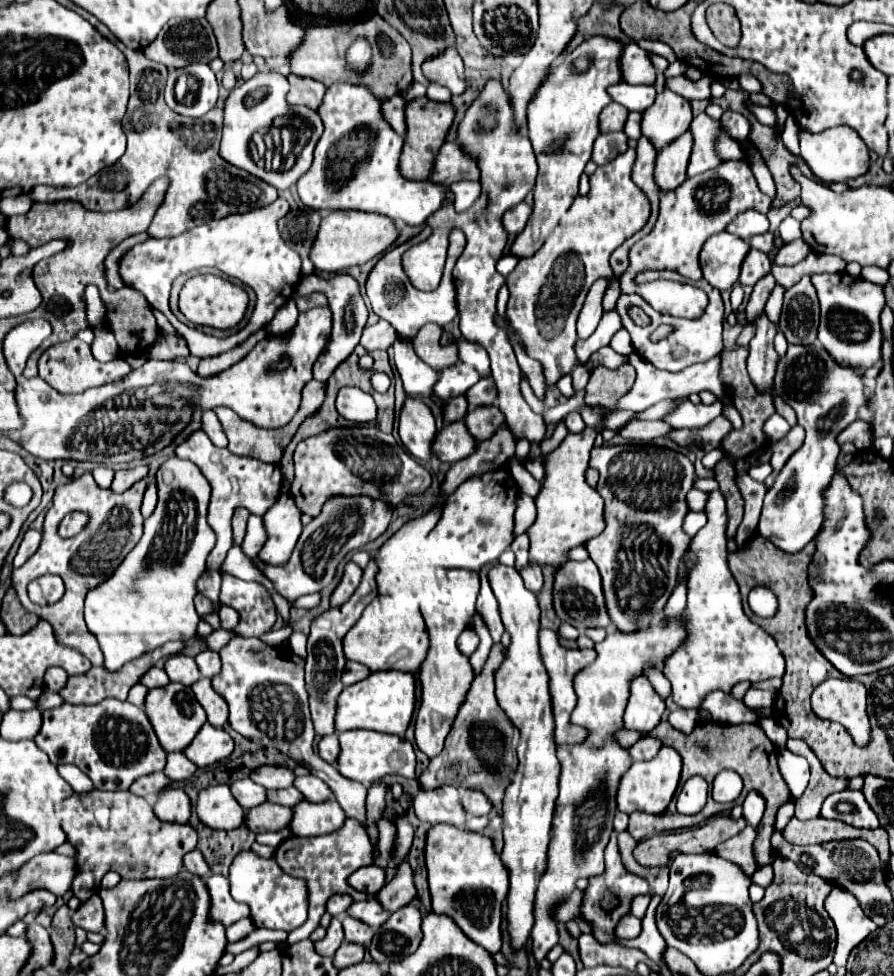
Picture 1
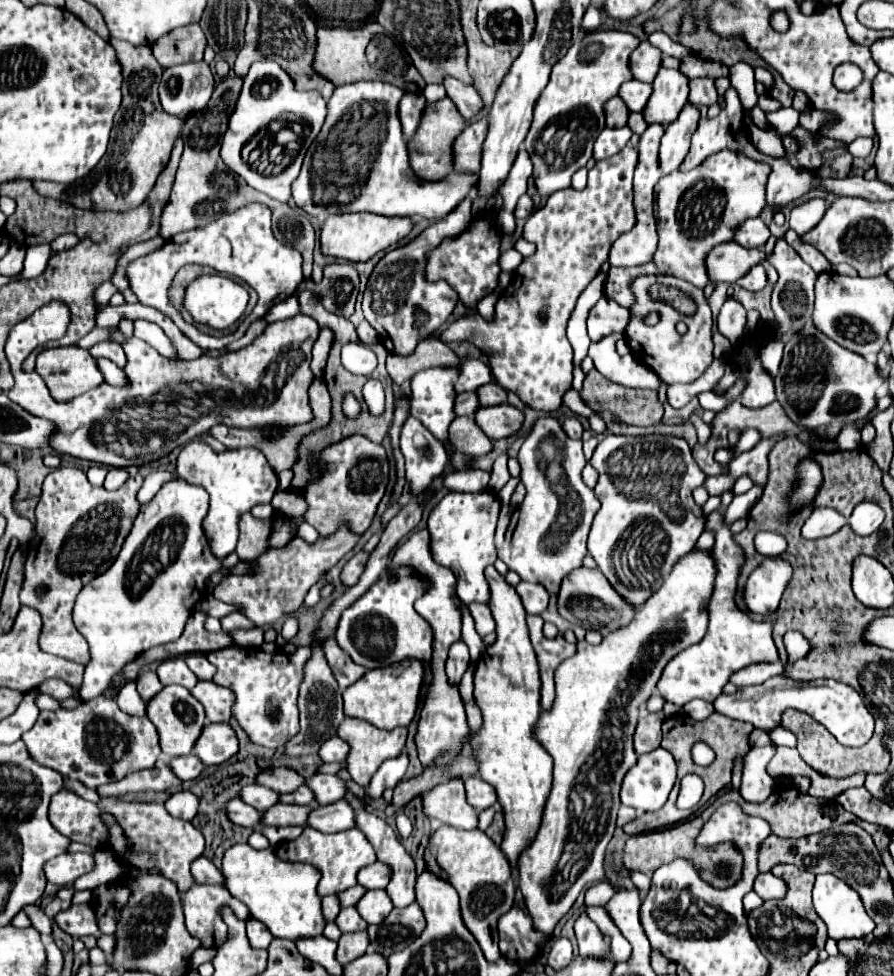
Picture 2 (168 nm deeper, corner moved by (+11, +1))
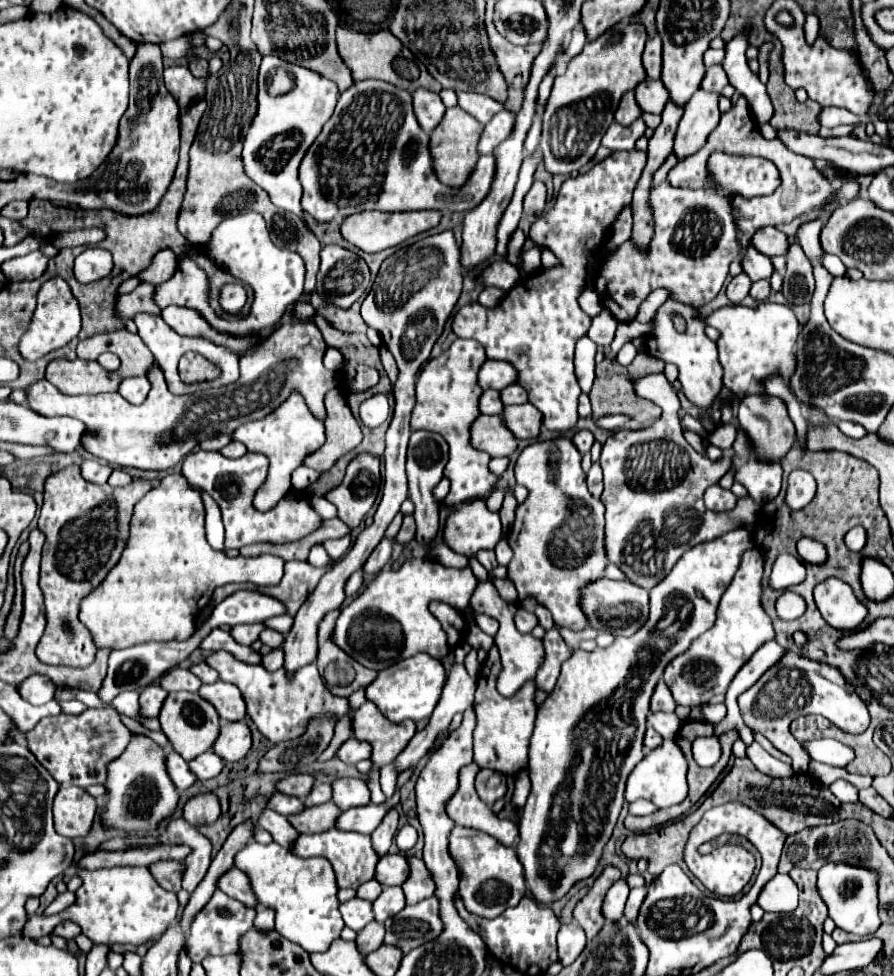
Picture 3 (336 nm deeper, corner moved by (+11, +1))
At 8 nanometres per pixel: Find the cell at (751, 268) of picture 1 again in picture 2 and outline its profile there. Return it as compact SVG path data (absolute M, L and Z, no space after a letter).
M755 265L745 277L741 277L737 281L743 289L747 291L761 291L765 285L767 285L767 275L765 275L765 269L763 265Z

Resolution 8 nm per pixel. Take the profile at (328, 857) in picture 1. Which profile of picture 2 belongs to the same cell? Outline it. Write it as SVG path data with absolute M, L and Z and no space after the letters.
M305 827L297 839L277 845L275 853L283 861L303 861L303 863L315 865L321 871L321 881L319 881L321 897L331 893L341 893L357 885L357 871L377 861L373 845L361 831L339 831L335 835L325 835L313 827Z

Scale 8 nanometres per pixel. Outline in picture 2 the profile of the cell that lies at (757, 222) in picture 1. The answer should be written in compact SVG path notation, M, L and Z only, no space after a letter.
M757 217L757 219L747 219L737 231L735 231L735 241L745 245L745 247L763 247L767 239L771 237L767 225Z

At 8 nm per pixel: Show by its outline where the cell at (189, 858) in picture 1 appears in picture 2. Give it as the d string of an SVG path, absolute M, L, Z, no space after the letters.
M199 857L191 865L191 873L197 883L213 883L213 885L225 885L225 875L205 857Z

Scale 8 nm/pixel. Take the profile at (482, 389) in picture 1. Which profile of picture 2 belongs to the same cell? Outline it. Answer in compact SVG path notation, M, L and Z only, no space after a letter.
M489 383L489 385L483 385L481 389L477 389L477 395L479 395L479 401L483 407L489 407L489 405L501 405L507 401L507 391L503 387L499 387L497 383Z

